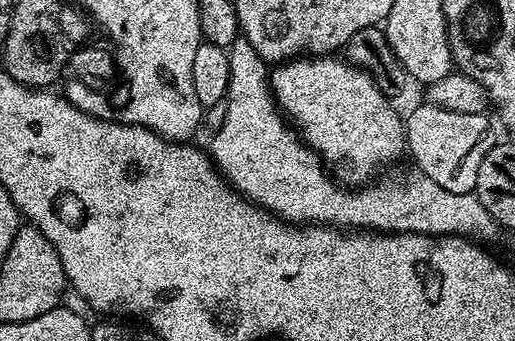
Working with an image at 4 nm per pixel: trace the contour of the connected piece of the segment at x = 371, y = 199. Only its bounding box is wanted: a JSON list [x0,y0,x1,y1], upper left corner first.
[210,36,498,236]

